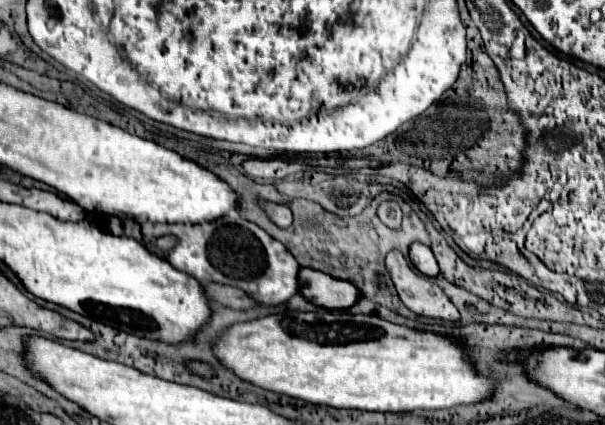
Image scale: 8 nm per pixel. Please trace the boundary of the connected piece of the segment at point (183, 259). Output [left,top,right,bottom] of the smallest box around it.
[123,213,301,305]

